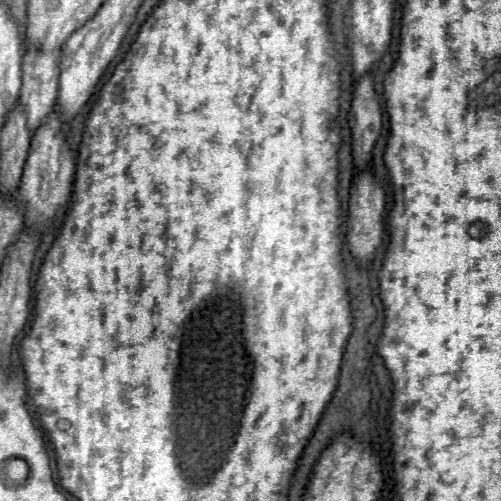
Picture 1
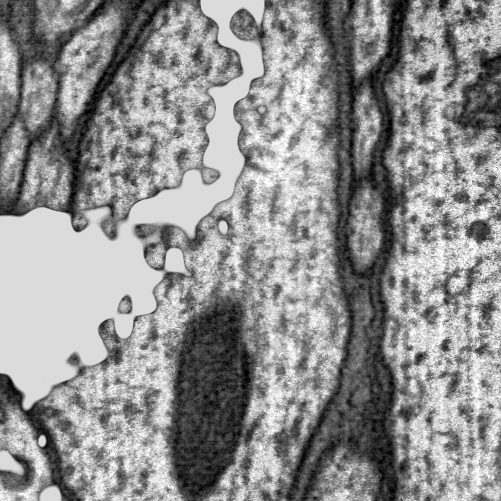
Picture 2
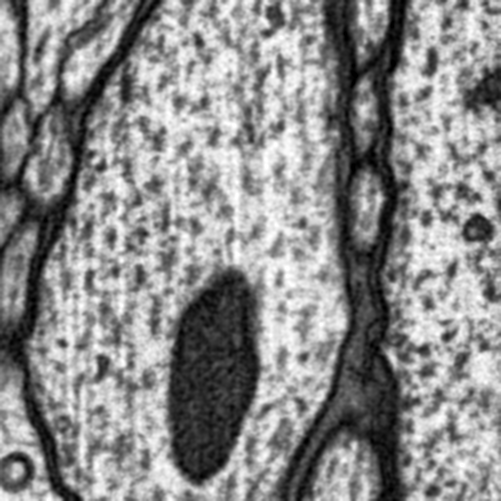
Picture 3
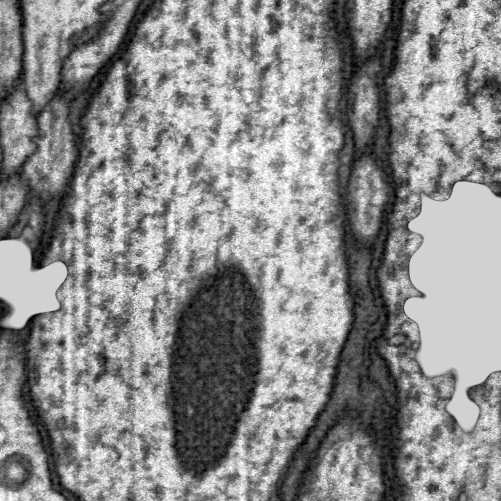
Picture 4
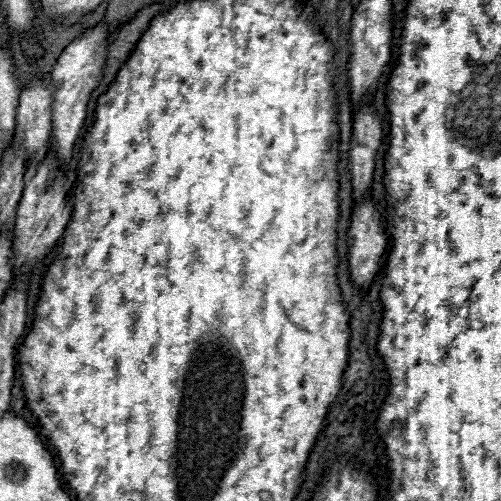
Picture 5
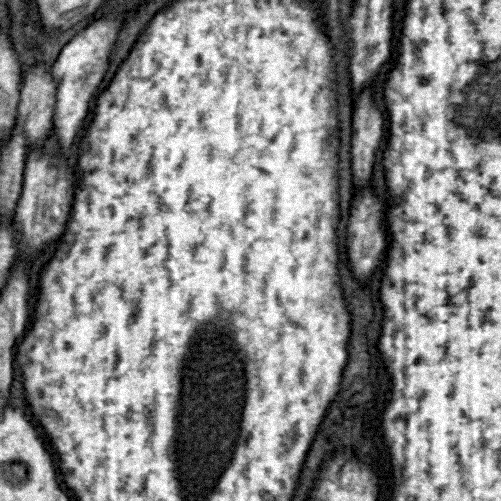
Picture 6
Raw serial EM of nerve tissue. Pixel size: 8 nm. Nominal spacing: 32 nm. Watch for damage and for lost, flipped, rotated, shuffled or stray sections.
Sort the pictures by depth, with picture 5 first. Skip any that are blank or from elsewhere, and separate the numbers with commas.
5, 6, 2, 1, 3, 4

